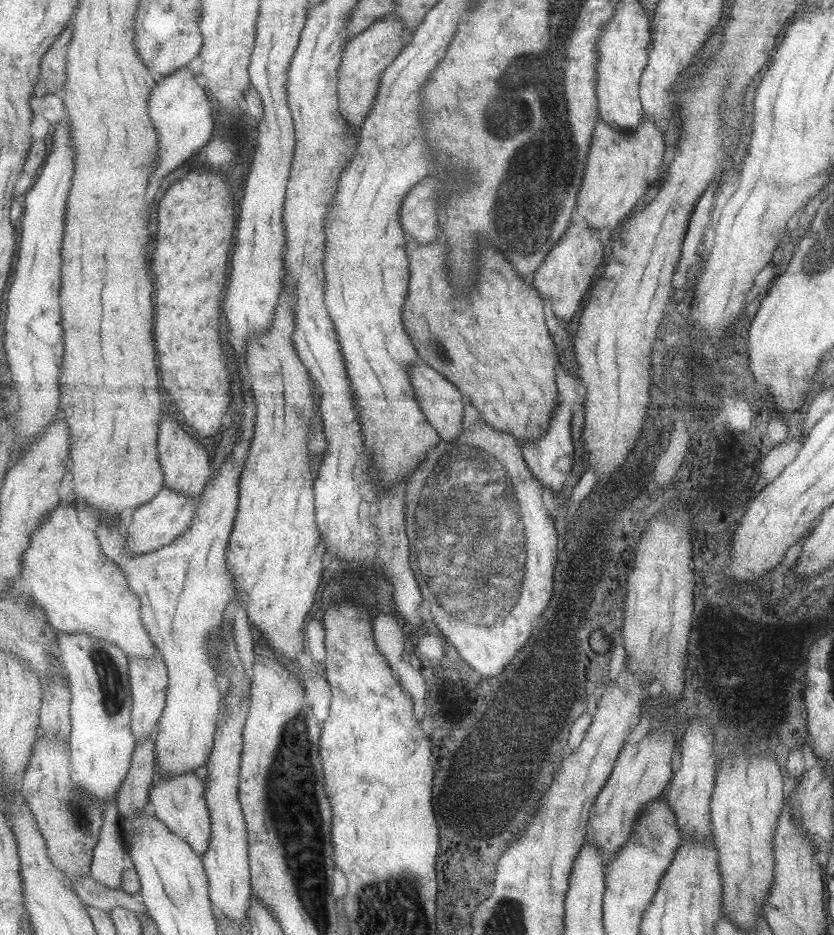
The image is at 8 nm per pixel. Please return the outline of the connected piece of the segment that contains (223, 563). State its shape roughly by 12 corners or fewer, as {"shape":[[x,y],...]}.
{"shape":[[246,459],[193,526],[134,555],[98,525],[168,668],[164,780],[206,766],[223,693],[208,653],[236,593],[228,552]]}

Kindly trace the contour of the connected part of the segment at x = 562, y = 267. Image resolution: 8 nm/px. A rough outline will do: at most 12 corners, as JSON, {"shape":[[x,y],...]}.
{"shape":[[572,222],[533,278],[570,323],[603,262],[599,230]]}

